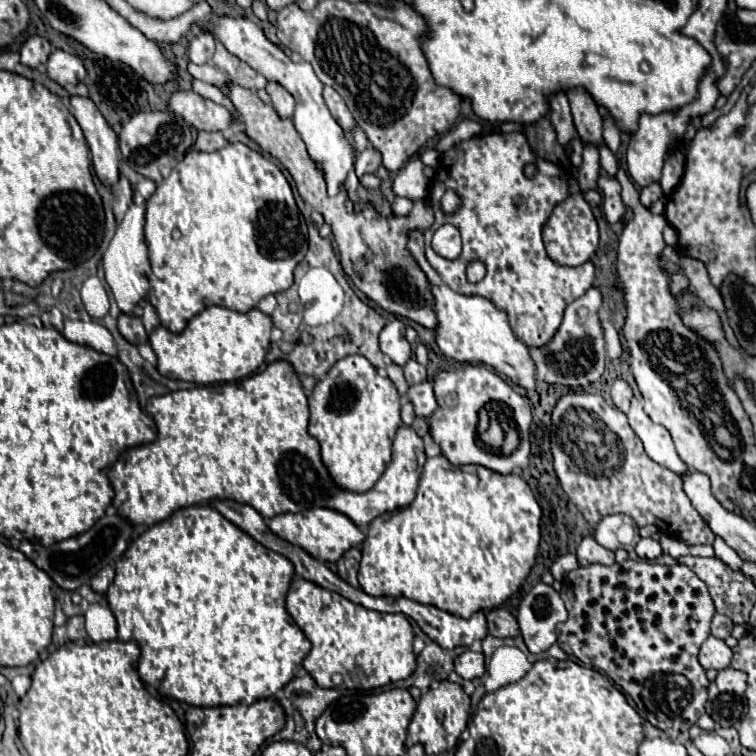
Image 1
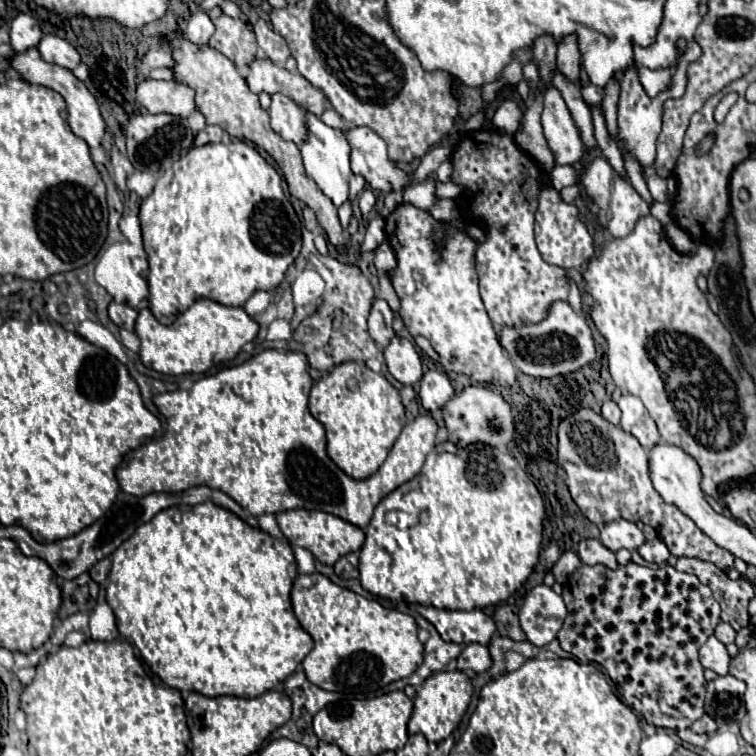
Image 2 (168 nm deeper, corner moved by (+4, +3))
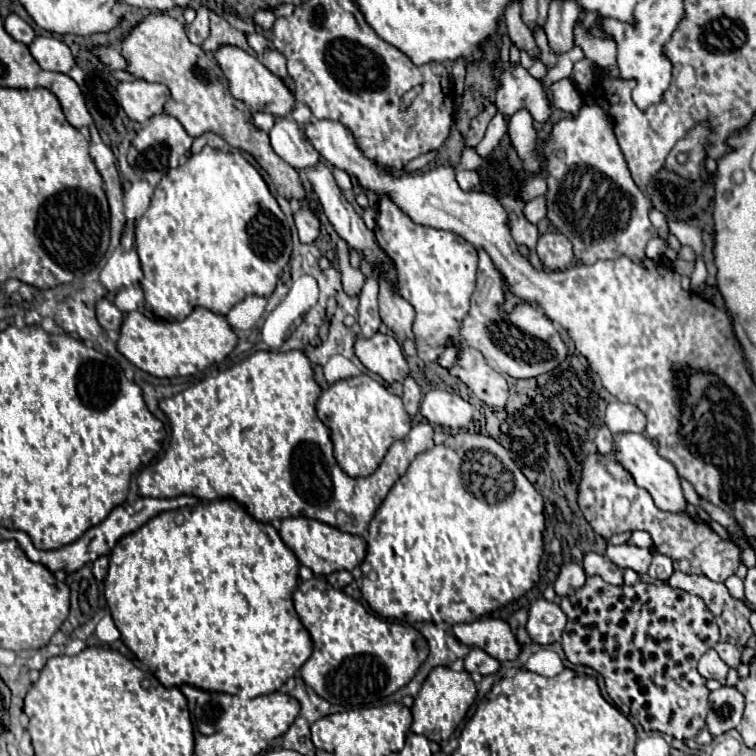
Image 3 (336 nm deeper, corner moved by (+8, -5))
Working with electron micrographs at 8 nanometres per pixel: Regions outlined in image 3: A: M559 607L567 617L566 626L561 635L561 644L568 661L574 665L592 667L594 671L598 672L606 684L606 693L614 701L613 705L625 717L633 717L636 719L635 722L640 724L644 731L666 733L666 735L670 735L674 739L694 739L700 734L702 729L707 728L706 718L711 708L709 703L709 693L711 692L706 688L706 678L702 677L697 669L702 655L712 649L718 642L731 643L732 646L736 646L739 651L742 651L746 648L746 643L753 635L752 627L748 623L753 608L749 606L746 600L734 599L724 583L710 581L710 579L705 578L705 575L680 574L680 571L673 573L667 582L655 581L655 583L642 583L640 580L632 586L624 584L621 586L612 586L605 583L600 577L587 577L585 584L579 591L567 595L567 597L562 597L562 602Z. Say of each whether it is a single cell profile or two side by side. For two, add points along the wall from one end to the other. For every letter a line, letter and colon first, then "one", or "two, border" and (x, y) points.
A: two, border (667, 582), (674, 588), (695, 594), (703, 602), (718, 627), (719, 641)

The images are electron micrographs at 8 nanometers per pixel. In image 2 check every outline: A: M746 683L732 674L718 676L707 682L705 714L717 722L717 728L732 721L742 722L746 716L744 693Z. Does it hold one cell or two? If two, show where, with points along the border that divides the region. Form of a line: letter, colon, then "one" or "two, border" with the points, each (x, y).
A: one

